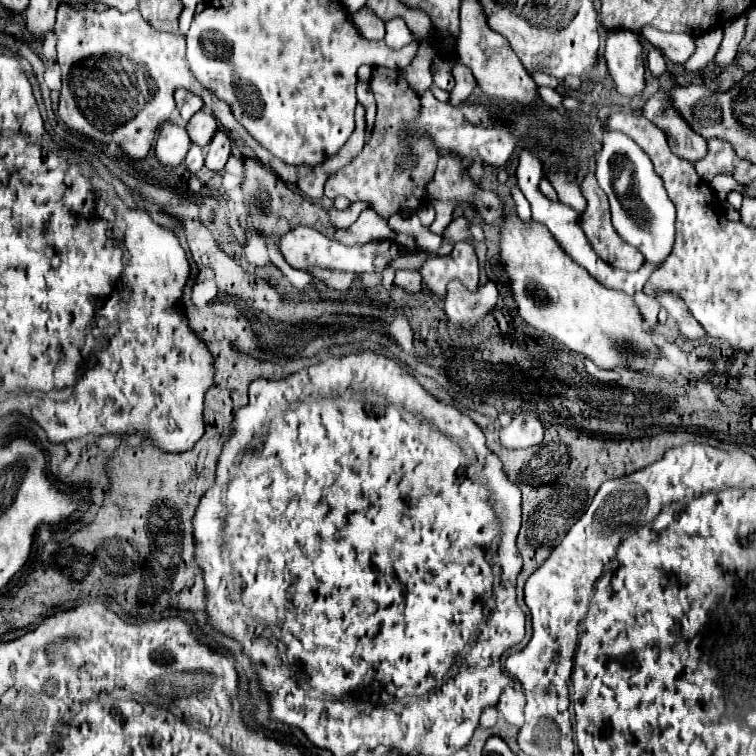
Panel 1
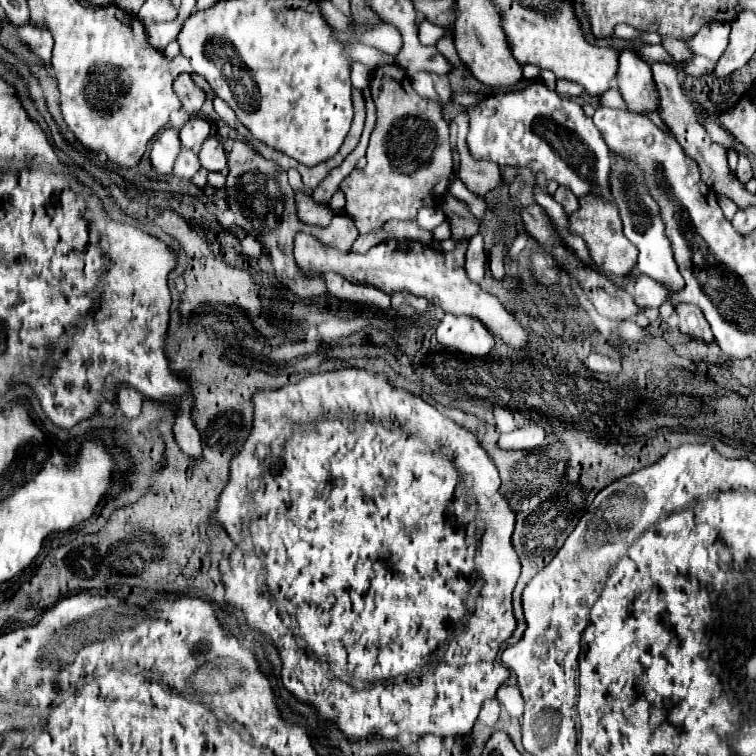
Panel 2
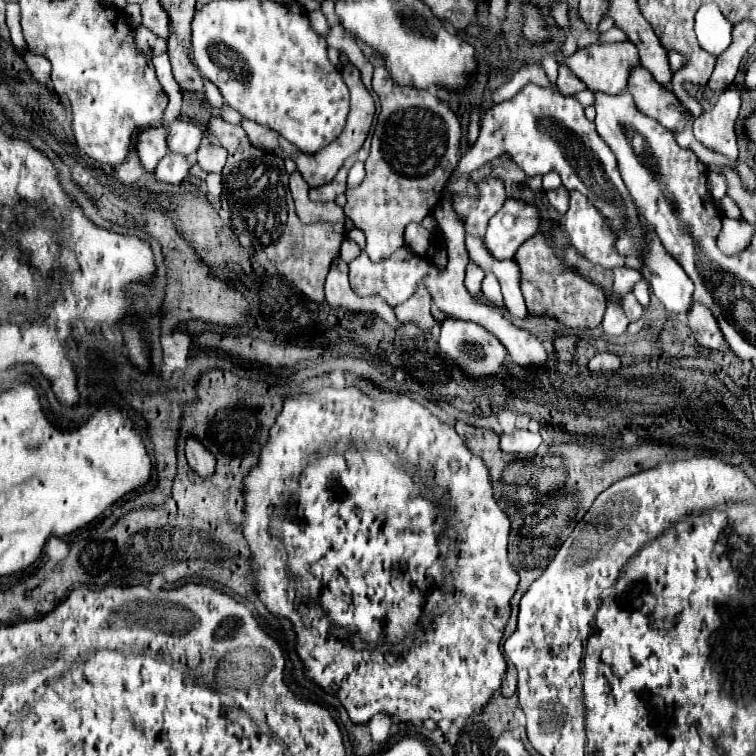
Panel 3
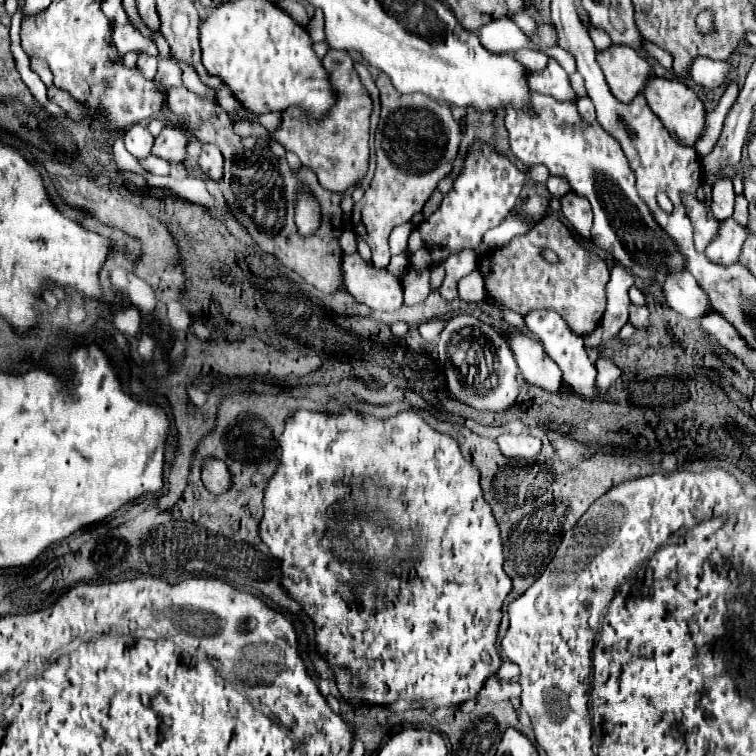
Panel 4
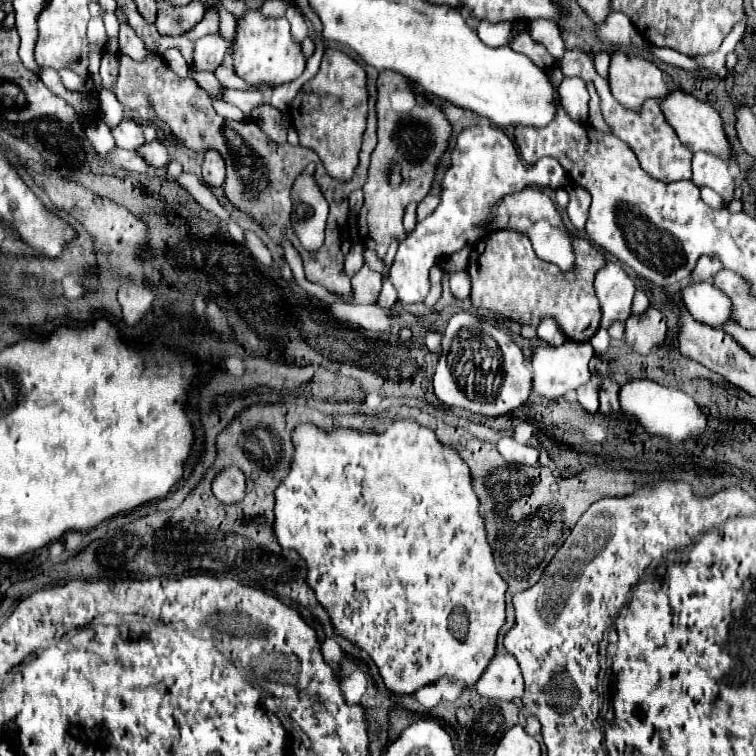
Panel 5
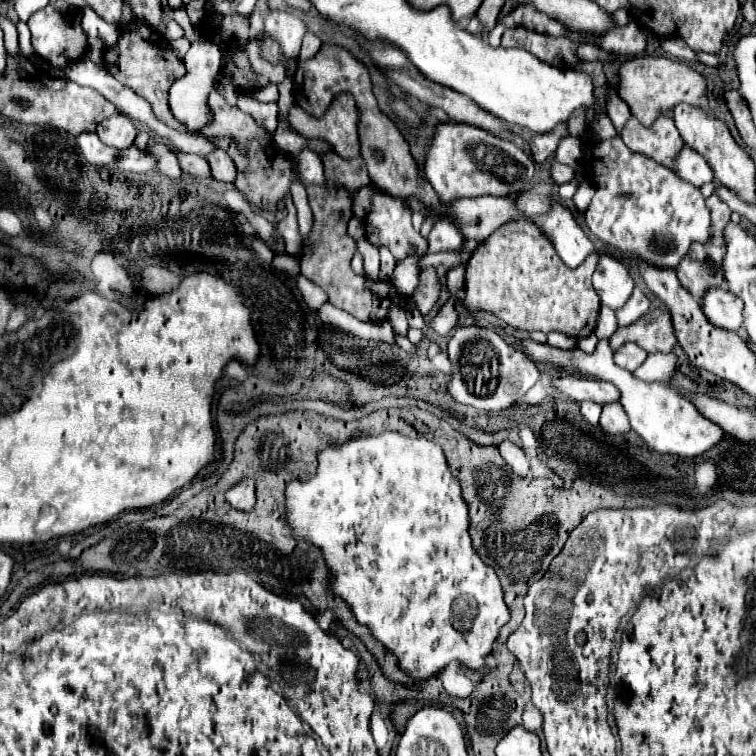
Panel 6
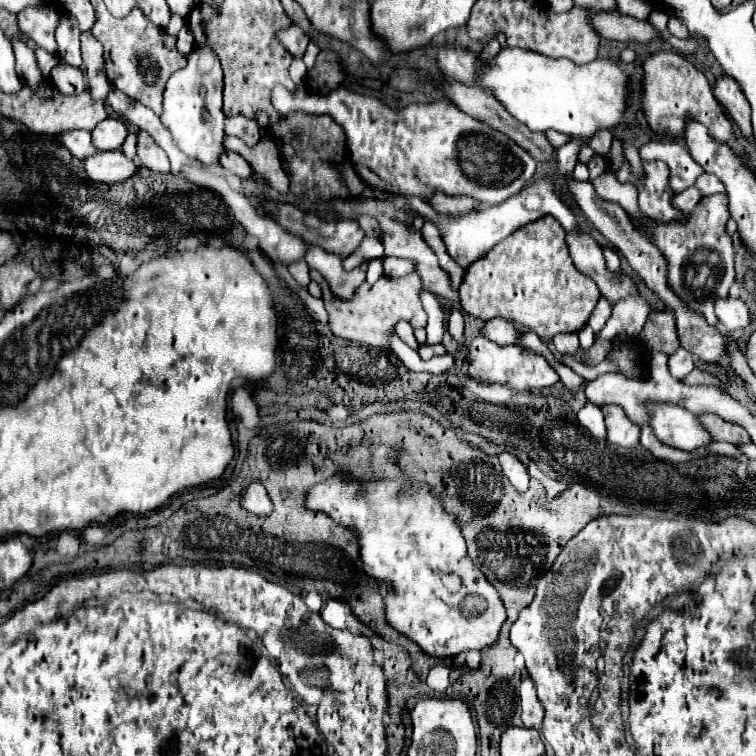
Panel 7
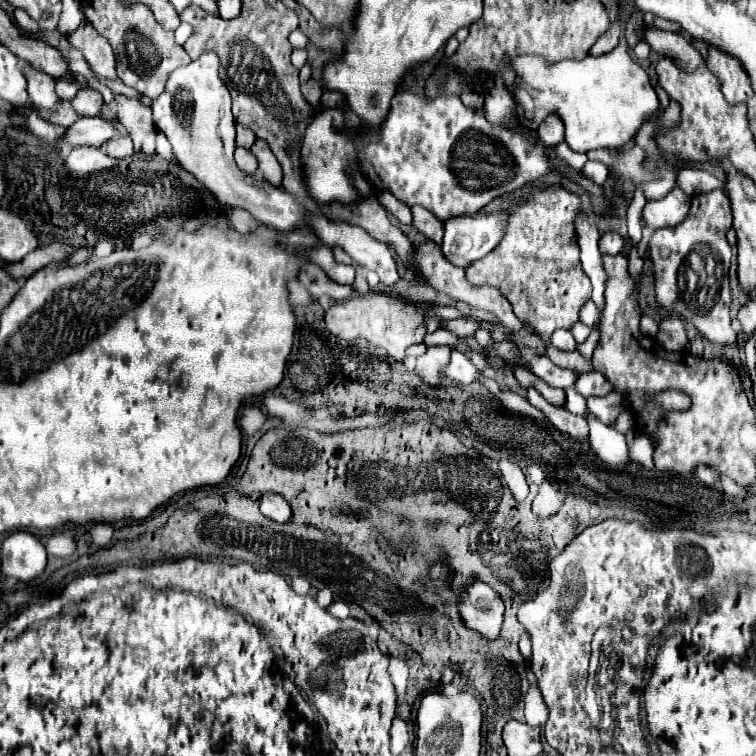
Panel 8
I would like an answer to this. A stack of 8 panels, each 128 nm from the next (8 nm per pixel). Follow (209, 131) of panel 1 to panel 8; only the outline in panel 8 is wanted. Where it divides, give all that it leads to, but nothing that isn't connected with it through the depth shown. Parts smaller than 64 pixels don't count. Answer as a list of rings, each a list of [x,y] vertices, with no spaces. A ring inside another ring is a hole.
[[[76,146],[64,160],[64,168],[70,172],[98,172],[104,168],[116,166],[118,160],[106,156],[100,148],[86,148],[86,146]]]

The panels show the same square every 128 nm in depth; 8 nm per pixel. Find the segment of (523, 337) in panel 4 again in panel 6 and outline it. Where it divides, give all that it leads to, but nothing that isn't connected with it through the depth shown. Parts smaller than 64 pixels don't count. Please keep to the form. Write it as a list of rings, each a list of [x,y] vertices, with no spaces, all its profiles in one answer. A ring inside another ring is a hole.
[[[568,376],[568,378],[556,380],[556,386],[560,388],[560,392],[570,396],[572,400],[580,400],[580,402],[594,400],[598,404],[618,402],[618,388],[614,388],[614,384],[604,382],[604,380]]]

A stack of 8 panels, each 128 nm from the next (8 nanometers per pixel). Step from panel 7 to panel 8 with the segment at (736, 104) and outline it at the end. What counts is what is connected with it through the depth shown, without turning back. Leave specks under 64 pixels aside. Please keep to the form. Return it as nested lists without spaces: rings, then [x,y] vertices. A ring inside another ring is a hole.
[[[708,46],[708,68],[722,82],[722,92],[728,102],[746,102],[754,90],[750,90],[750,78],[742,64],[734,60],[734,56],[726,56],[726,52]]]

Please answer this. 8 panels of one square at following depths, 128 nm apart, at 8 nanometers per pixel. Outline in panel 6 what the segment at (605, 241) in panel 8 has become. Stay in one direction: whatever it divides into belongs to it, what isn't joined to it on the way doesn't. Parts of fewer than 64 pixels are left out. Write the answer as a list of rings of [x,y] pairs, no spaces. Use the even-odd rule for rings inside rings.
[[[610,254],[600,256],[592,282],[594,282],[594,288],[596,288],[602,304],[612,310],[622,308],[634,290],[634,282],[632,282],[626,266]]]

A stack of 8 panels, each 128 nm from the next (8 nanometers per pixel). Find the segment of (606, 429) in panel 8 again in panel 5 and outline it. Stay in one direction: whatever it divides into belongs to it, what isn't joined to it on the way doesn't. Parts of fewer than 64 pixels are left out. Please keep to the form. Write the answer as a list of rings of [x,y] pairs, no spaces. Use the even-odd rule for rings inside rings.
[[[588,382],[586,386],[578,388],[578,402],[582,404],[582,408],[590,414],[598,412],[598,388],[596,382]]]

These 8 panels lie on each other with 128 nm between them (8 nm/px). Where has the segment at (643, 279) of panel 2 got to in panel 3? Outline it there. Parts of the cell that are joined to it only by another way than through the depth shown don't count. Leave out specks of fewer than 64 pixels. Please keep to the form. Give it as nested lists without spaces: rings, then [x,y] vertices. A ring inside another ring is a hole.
[[[641,280],[634,286],[634,296],[636,296],[636,300],[642,304],[642,306],[648,306],[650,301],[650,288],[649,284],[645,280]]]

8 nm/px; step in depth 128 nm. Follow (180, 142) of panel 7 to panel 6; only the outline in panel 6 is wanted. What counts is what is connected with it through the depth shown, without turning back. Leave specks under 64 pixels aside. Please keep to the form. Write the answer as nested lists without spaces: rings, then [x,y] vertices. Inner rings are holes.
[[[208,38],[194,40],[188,54],[184,56],[184,66],[186,66],[186,74],[182,78],[174,80],[170,86],[170,94],[168,94],[170,112],[186,128],[186,132],[190,136],[198,136],[200,130],[206,124],[210,124],[210,120],[212,120],[208,96],[214,88],[214,74],[218,74],[218,70],[220,70],[220,48]]]

